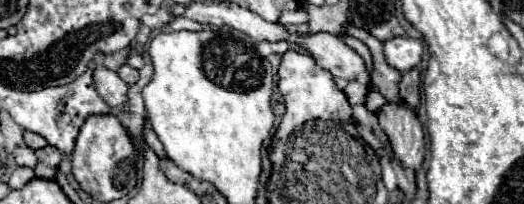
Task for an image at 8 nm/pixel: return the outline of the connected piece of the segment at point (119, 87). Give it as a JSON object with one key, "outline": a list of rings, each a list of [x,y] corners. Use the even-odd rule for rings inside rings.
{"outline":[[[97,65],[95,67],[95,73],[93,73],[93,79],[95,79],[95,87],[99,91],[99,95],[111,105],[111,107],[117,107],[117,105],[123,105],[125,103],[125,95],[127,95],[127,83],[113,71]]]}

